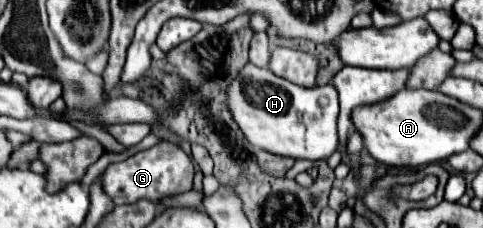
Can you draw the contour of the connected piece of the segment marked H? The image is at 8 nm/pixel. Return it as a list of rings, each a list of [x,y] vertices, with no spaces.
[[[246,63],[240,75],[228,83],[228,111],[248,143],[272,155],[322,161],[336,151],[338,95],[330,83],[306,89],[276,77],[270,69]]]

